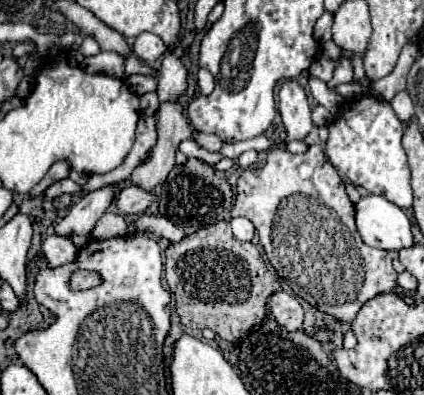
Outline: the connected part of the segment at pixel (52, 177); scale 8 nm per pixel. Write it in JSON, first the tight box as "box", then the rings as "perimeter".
{"box":[28,162,70,196],"perimeter":[[[56,162],[56,164],[52,164],[52,168],[46,172],[46,176],[28,192],[28,196],[40,196],[40,194],[44,194],[44,190],[50,186],[50,184],[54,184],[54,182],[60,182],[60,180],[64,180],[64,178],[68,178],[68,174],[70,174],[70,164],[68,162]]]}

